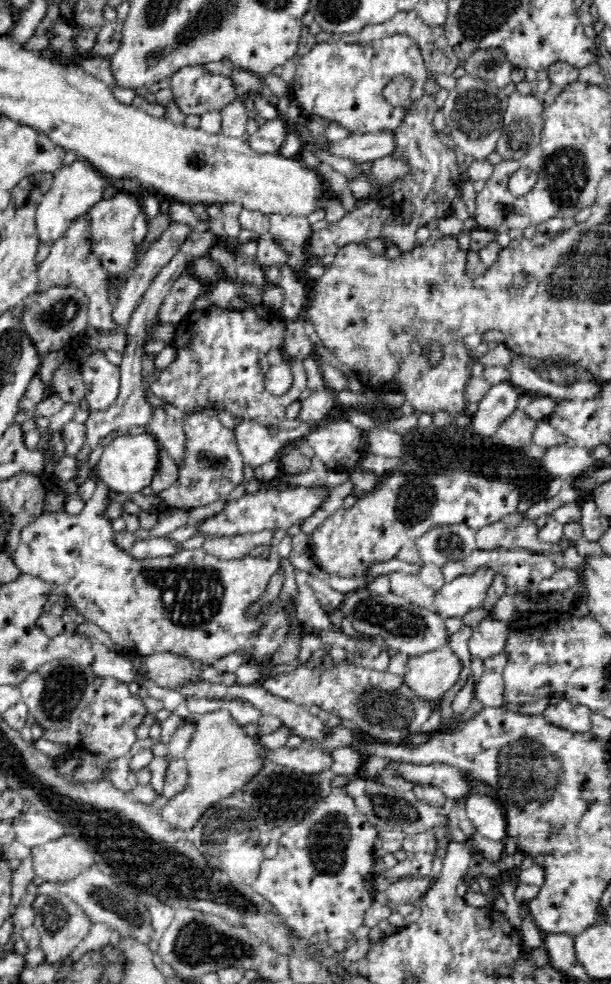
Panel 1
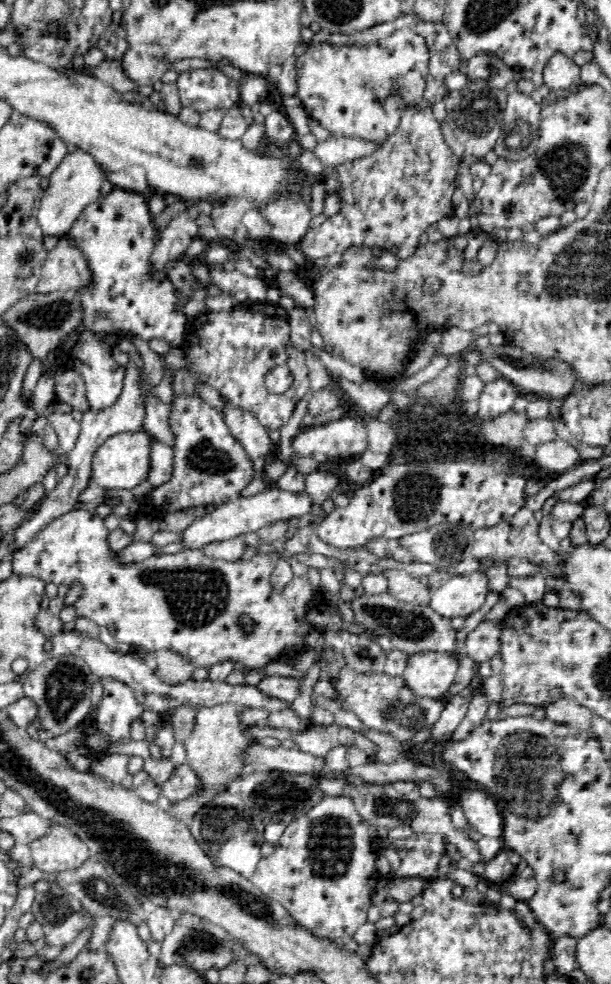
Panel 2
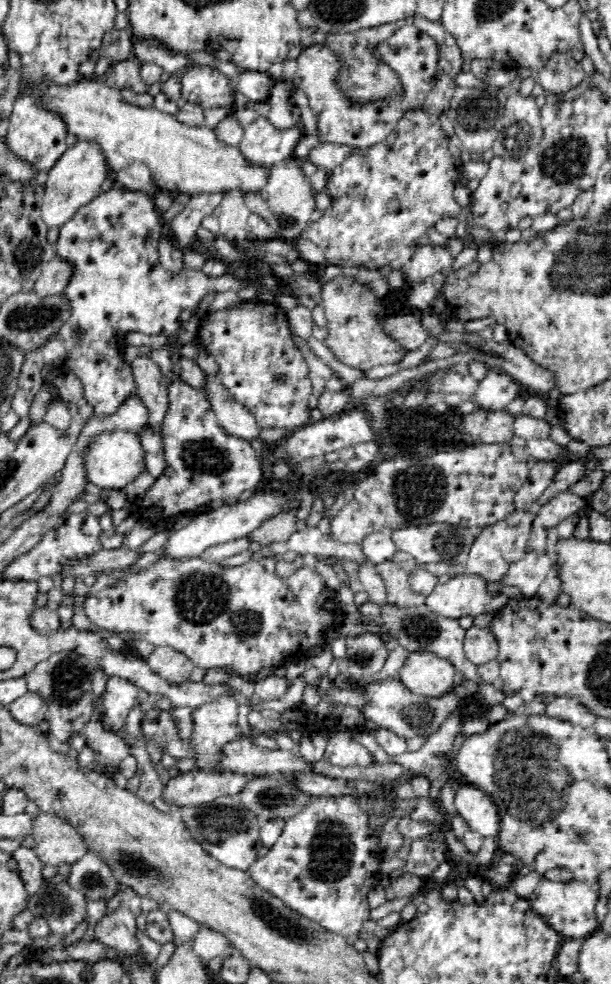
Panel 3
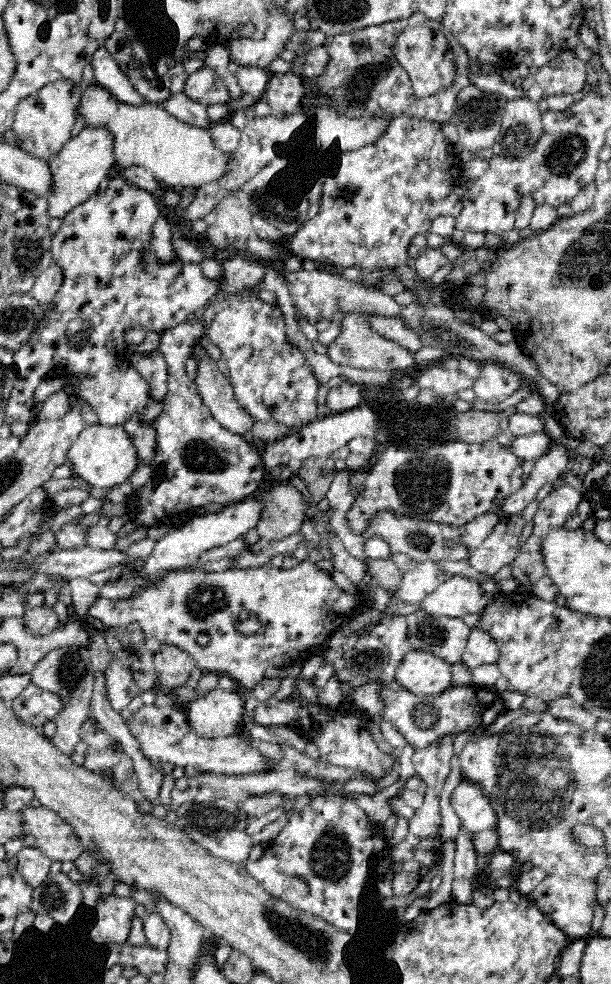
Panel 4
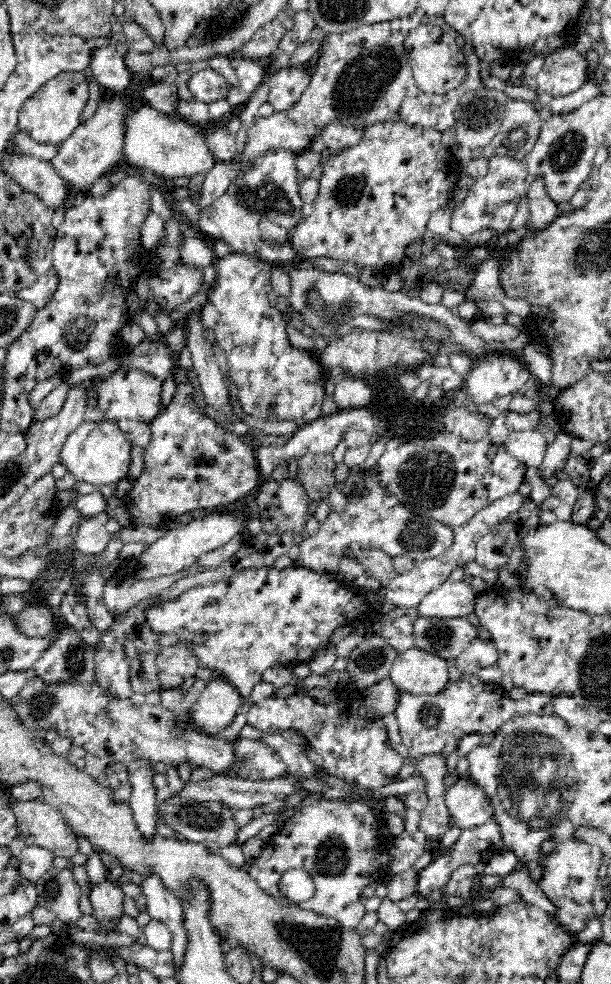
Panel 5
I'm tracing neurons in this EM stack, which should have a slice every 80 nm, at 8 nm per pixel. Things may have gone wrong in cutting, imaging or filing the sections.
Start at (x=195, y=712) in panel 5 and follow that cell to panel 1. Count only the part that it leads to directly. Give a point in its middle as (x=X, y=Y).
(x=221, y=759)

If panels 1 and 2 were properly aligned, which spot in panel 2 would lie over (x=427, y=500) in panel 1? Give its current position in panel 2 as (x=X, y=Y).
(x=427, y=500)

